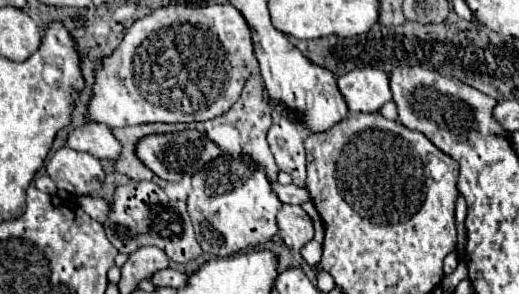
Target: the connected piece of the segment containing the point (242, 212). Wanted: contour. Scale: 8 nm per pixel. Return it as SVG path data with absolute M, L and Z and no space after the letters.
M222 155L210 161L192 177L192 193L186 203L200 247L214 257L230 257L250 247L260 247L278 233L276 213L282 203L272 193L264 169L248 155Z

